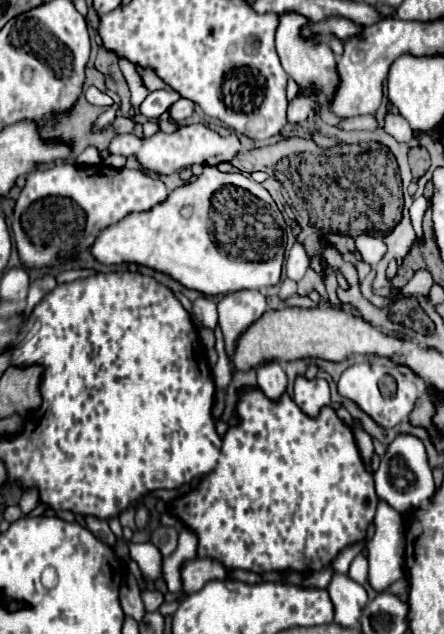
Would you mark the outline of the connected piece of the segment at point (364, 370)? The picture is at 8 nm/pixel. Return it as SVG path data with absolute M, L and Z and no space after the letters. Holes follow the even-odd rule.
M356 363L352 367L348 367L340 381L338 381L338 393L350 401L354 401L366 415L370 415L382 429L390 429L394 425L398 425L400 421L404 421L410 411L414 409L414 403L418 399L418 393L416 393L416 387L414 387L414 381L408 381L406 377L402 377L402 373L396 369L396 367L374 367L374 365L368 365L368 363ZM380 375L392 375L396 379L396 393L394 395L388 395L382 391L382 385L380 385Z

